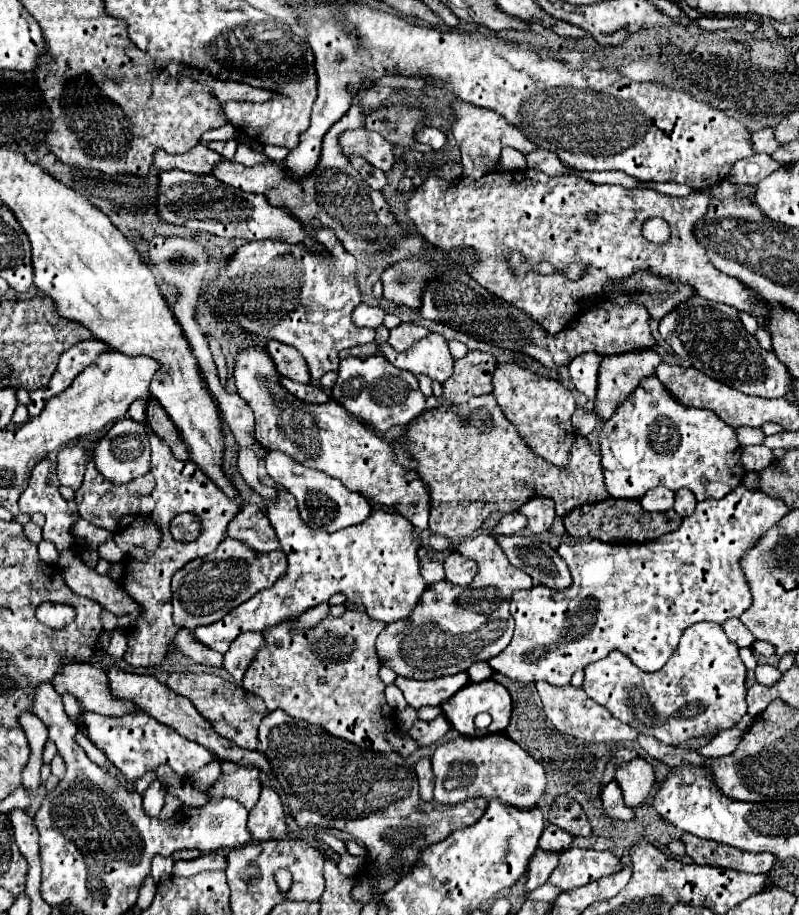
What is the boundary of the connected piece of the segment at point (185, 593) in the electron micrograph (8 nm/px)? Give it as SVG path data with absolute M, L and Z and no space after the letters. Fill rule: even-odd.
M225 538L219 548L203 558L191 560L181 568L171 582L173 588L173 622L181 628L195 630L197 626L207 626L221 620L225 614L235 610L239 604L249 600L259 590L265 590L277 582L287 570L285 552L255 554L249 546L239 540Z

